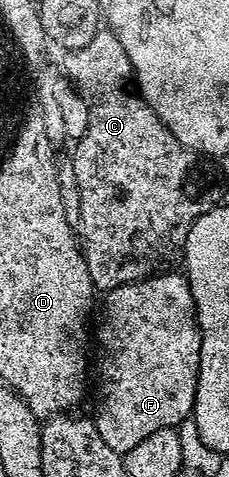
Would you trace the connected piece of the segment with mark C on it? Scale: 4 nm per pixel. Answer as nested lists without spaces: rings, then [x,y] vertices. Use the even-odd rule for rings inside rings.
[[[100,29],[93,37],[93,41],[89,41],[89,45],[85,45],[76,51],[68,51],[62,57],[64,58],[64,73],[72,79],[68,80],[85,101],[85,109],[89,109],[87,131],[74,144],[75,151],[73,150],[71,155],[73,173],[77,173],[77,189],[81,197],[81,217],[77,224],[77,231],[81,236],[83,256],[87,262],[89,277],[93,281],[95,290],[99,293],[106,293],[115,287],[120,287],[126,283],[135,283],[139,279],[146,279],[156,274],[162,268],[159,267],[162,263],[178,264],[183,258],[183,250],[185,249],[185,241],[189,237],[189,229],[193,229],[193,225],[199,220],[199,216],[203,214],[205,208],[197,203],[195,196],[189,190],[189,180],[193,166],[192,152],[188,151],[185,145],[181,145],[181,141],[177,141],[177,137],[173,137],[173,133],[169,133],[169,129],[159,120],[157,113],[153,113],[153,109],[133,86],[131,62],[129,57],[125,57],[125,49],[122,48],[121,41],[117,41],[115,34],[110,29]]]

